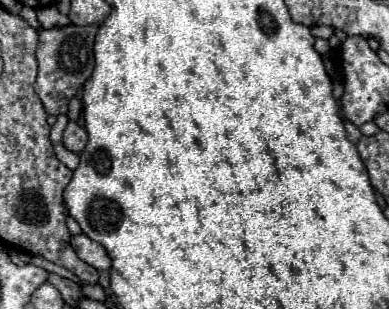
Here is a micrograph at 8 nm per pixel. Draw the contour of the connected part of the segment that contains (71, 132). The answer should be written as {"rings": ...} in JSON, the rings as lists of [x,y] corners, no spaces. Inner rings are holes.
{"rings":[[[68,122],[66,130],[64,130],[64,138],[62,138],[64,146],[76,154],[80,154],[88,142],[88,134],[86,130],[78,124],[78,122]]]}

